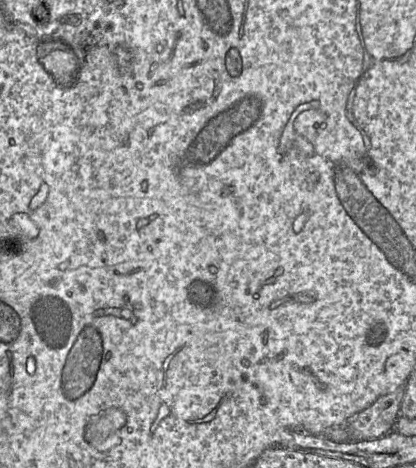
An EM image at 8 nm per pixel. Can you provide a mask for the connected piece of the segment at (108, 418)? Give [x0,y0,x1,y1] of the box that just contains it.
[85,408,126,448]

